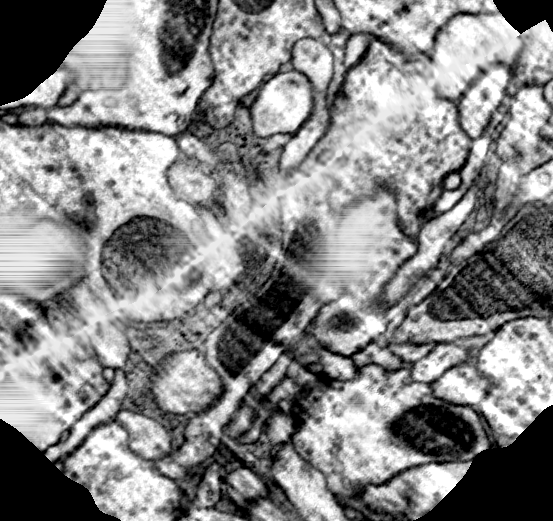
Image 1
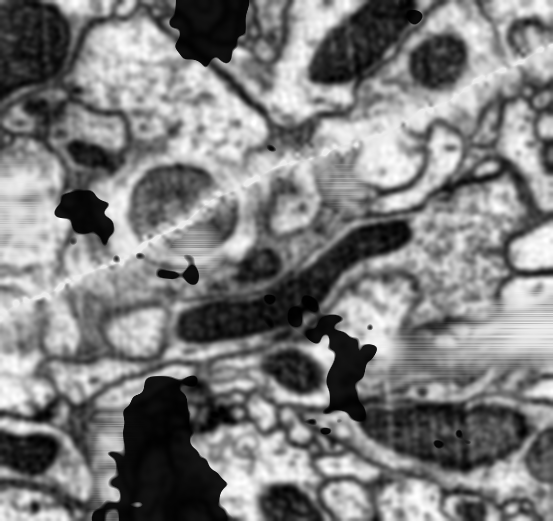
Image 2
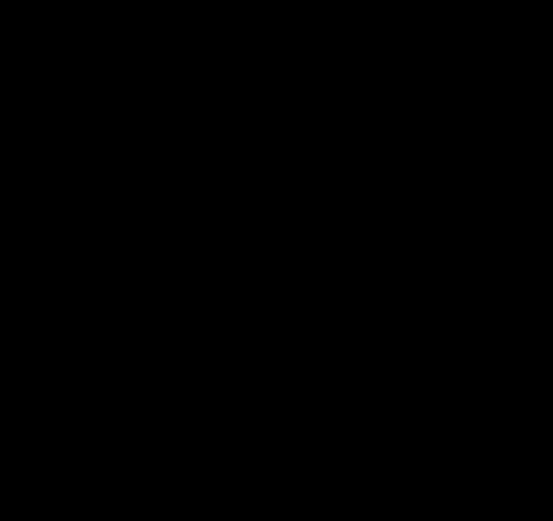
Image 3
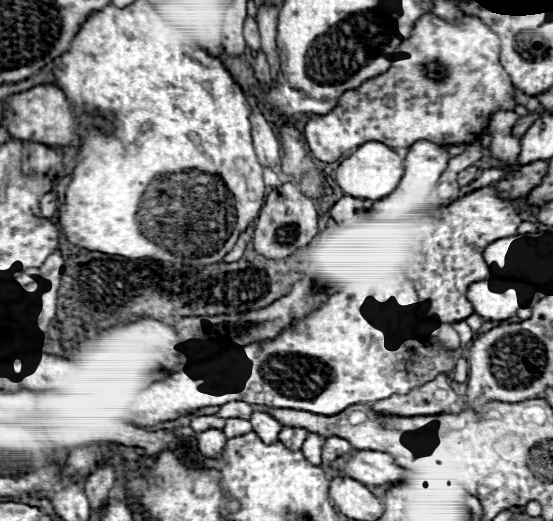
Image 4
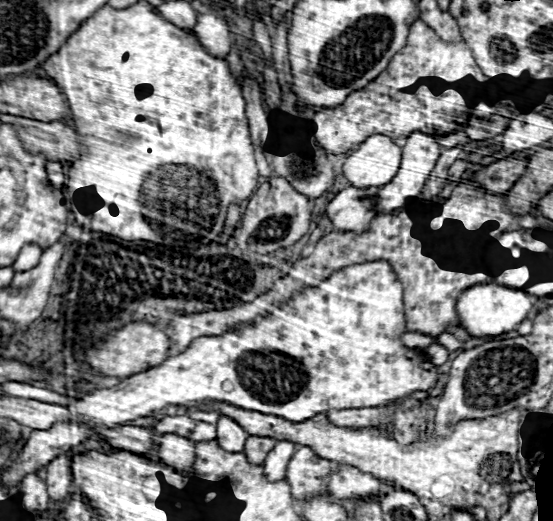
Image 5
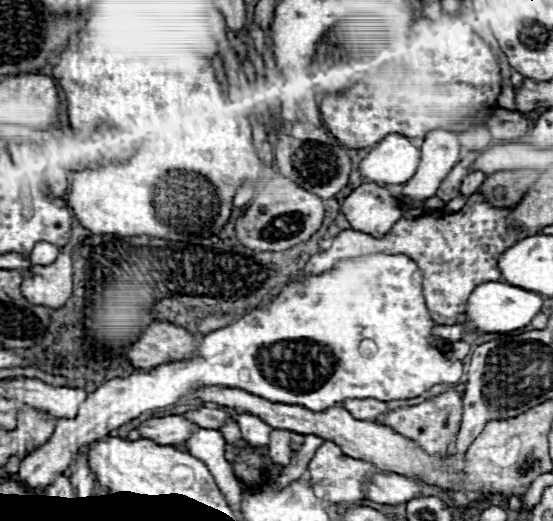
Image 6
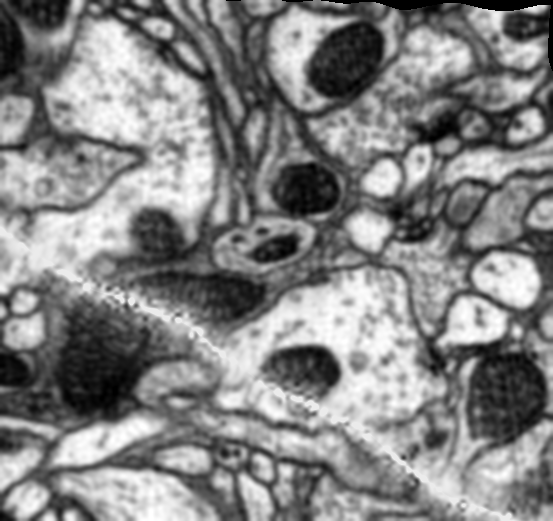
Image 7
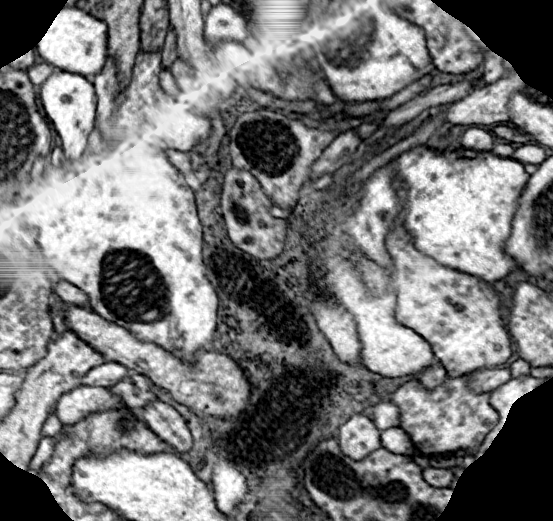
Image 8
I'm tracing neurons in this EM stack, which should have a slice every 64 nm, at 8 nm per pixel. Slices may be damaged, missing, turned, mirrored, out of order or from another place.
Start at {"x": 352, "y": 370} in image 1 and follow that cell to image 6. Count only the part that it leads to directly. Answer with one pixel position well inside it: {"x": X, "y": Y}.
{"x": 255, "y": 431}

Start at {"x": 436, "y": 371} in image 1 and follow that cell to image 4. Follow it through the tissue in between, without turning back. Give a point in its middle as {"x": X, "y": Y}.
{"x": 373, "y": 468}

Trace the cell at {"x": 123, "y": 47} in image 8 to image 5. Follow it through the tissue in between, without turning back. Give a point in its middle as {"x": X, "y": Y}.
{"x": 547, "y": 168}

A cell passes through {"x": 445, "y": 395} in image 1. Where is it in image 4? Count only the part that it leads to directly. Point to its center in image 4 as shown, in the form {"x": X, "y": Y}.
{"x": 351, "y": 497}

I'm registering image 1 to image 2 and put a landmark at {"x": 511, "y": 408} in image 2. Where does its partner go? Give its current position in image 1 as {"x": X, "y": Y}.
{"x": 539, "y": 210}

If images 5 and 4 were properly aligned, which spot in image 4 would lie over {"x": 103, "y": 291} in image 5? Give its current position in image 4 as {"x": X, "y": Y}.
{"x": 112, "y": 296}

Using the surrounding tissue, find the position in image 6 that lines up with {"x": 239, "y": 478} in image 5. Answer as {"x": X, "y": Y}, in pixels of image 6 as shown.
{"x": 264, "y": 469}

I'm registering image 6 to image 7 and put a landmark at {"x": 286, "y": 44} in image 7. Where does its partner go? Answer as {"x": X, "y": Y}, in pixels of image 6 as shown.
{"x": 287, "y": 28}

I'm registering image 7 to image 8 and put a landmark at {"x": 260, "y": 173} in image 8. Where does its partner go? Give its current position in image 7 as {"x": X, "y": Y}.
{"x": 289, "y": 213}

